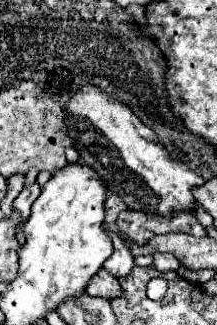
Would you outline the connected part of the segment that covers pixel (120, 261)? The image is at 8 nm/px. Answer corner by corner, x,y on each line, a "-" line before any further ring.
109,231
109,237
113,239
115,249
113,249
113,255
103,263
103,267
115,277
129,275
131,269
133,269
133,255
131,255
131,249
129,249
129,243
123,241
117,231

